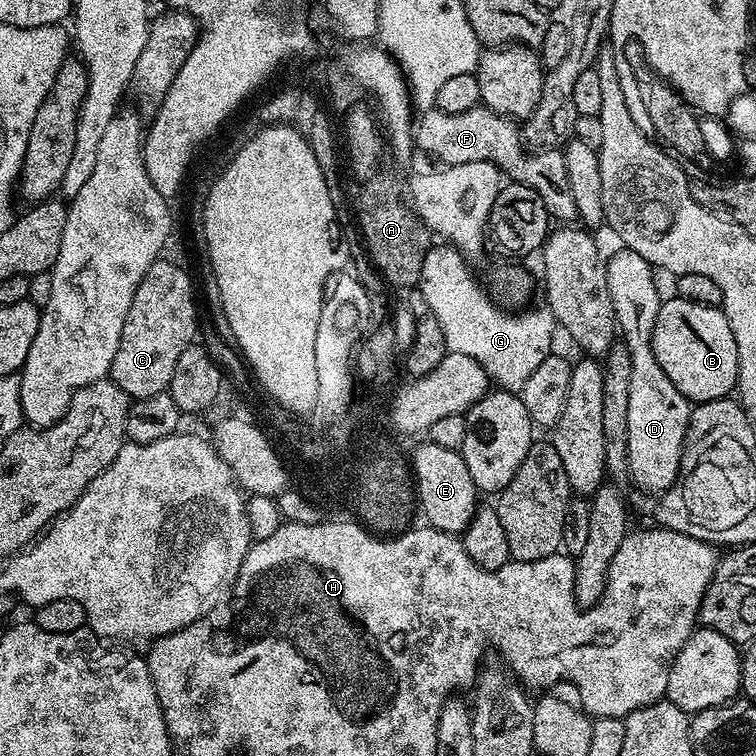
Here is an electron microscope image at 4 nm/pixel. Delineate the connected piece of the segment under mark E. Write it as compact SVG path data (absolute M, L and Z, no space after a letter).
M423 442L410 456L410 467L416 482L418 508L431 527L439 532L453 534L463 533L474 518L478 507L478 489L474 478L470 478L470 470L466 470L466 462L460 452L446 450L446 446L438 446L431 442Z

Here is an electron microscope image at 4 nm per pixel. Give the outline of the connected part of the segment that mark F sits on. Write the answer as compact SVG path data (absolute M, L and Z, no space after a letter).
M477 106L462 110L462 114L448 114L440 108L429 108L419 117L414 128L414 144L428 156L441 160L441 165L493 164L508 175L509 181L530 186L544 200L549 217L556 222L572 222L577 219L574 197L570 190L570 178L566 178L564 153L559 148L529 150L522 128L517 121L500 116L490 108Z

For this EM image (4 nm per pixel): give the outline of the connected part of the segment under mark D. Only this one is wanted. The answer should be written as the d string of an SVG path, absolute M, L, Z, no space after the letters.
M619 250L606 260L606 286L610 290L610 302L614 306L617 329L622 333L622 342L630 350L630 406L628 407L628 457L630 466L628 474L631 483L637 484L644 492L663 494L679 481L680 459L684 456L684 439L688 429L688 419L692 416L693 405L666 378L666 370L658 366L658 358L654 358L652 349L652 331L658 318L658 310L662 303L662 295L656 289L656 276L652 265L638 254L627 250Z

